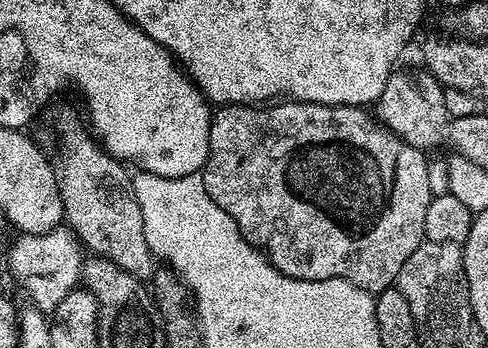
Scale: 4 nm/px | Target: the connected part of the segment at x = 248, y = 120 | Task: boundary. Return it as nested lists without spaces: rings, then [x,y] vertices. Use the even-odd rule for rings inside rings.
[[[281,101],[276,105],[221,105],[213,111],[213,120],[211,121],[211,137],[209,138],[209,152],[207,153],[207,161],[203,170],[200,172],[201,179],[205,183],[207,193],[211,197],[211,201],[215,201],[215,205],[219,205],[219,209],[223,209],[235,221],[235,225],[239,229],[239,233],[252,247],[257,248],[262,255],[268,259],[271,266],[279,269],[279,273],[283,273],[292,279],[342,279],[351,285],[355,285],[359,289],[369,292],[370,295],[376,297],[382,291],[396,284],[399,277],[399,269],[403,269],[403,265],[407,262],[407,257],[411,257],[411,253],[415,253],[417,246],[425,239],[425,226],[423,220],[427,217],[427,205],[433,200],[435,188],[429,184],[429,163],[425,160],[426,152],[420,147],[412,147],[403,142],[397,135],[392,135],[390,131],[375,128],[369,124],[369,119],[364,115],[364,110],[358,109],[353,105],[342,105],[340,107],[328,107],[322,103],[302,103],[300,101]]]

